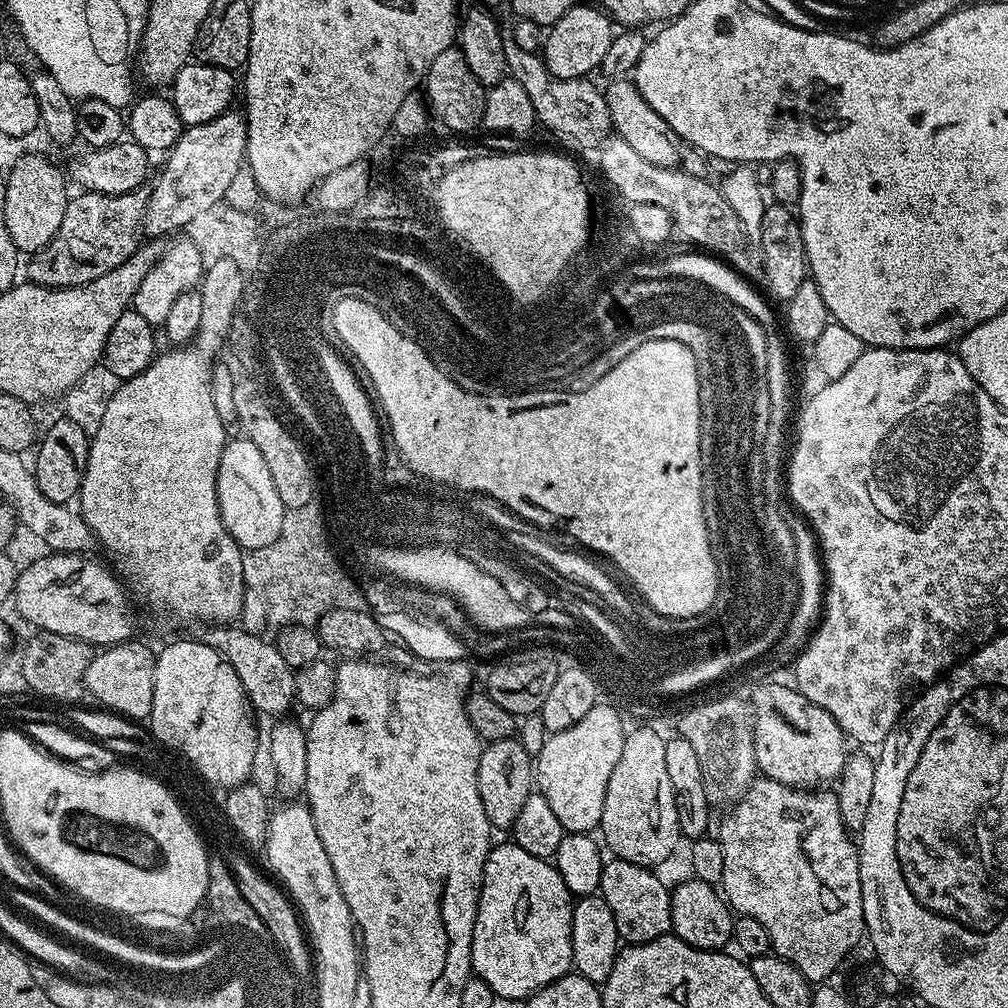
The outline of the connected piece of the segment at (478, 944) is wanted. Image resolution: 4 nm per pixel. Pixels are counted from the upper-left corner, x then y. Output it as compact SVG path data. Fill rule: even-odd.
M515 842L497 843L488 853L484 883L472 939L472 971L494 990L501 1001L523 1002L537 990L569 975L572 967L572 906L574 897L558 874L555 863L526 854Z

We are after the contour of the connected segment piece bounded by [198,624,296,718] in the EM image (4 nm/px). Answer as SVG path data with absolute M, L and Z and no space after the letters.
M210 624L199 630L198 639L218 650L218 654L222 654L222 658L234 666L234 674L238 674L238 682L242 682L242 690L246 690L248 701L257 713L265 712L275 718L287 713L284 711L296 700L296 672L288 665L286 658L282 658L271 639L263 640L263 635L248 633L245 628L232 624Z

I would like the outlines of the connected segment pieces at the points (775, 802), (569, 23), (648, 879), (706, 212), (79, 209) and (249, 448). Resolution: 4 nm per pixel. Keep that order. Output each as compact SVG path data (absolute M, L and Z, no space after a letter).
M757 778L746 790L742 799L731 805L728 817L720 824L718 839L722 846L722 854L726 854L726 874L722 885L722 895L728 901L733 913L749 916L762 926L766 926L766 934L770 934L772 952L784 960L788 960L811 982L824 982L828 975L851 954L865 935L864 911L862 910L862 886L860 885L860 854L858 844L850 835L848 827L842 822L838 802L835 795L828 790L809 790L807 788L792 788L777 780Z
M577 3L575 8L570 9L558 22L547 29L544 37L542 57L548 65L548 70L553 76L562 78L587 77L603 65L606 52L610 50L614 37L614 20L609 13L599 6Z
M609 859L602 870L599 895L610 906L618 934L625 945L645 944L672 932L672 893L651 868L634 862Z
M612 139L603 145L600 164L609 182L628 200L627 203L662 206L672 215L677 233L700 245L697 247L708 250L714 246L730 248L730 244L738 240L738 220L728 208L723 189L717 183L714 185L709 179L696 178L678 166L656 166L625 140Z
M143 187L117 196L91 190L84 190L79 194L81 196L73 195L69 199L66 214L62 214L62 226L56 237L41 252L35 253L36 276L34 280L45 288L73 288L79 284L94 282L94 278L102 278L102 274L114 270L114 266L122 266L122 262L129 260L142 243L144 211L148 201L148 192Z
M243 438L229 439L222 450L222 458L218 458L218 478L216 479L216 493L218 494L218 506L220 517L226 526L226 530L234 538L234 542L242 550L248 552L257 548L269 548L282 534L282 522L284 521L285 507L282 498L278 498L278 490L274 490L274 478L270 478L270 469L258 451L254 442Z

